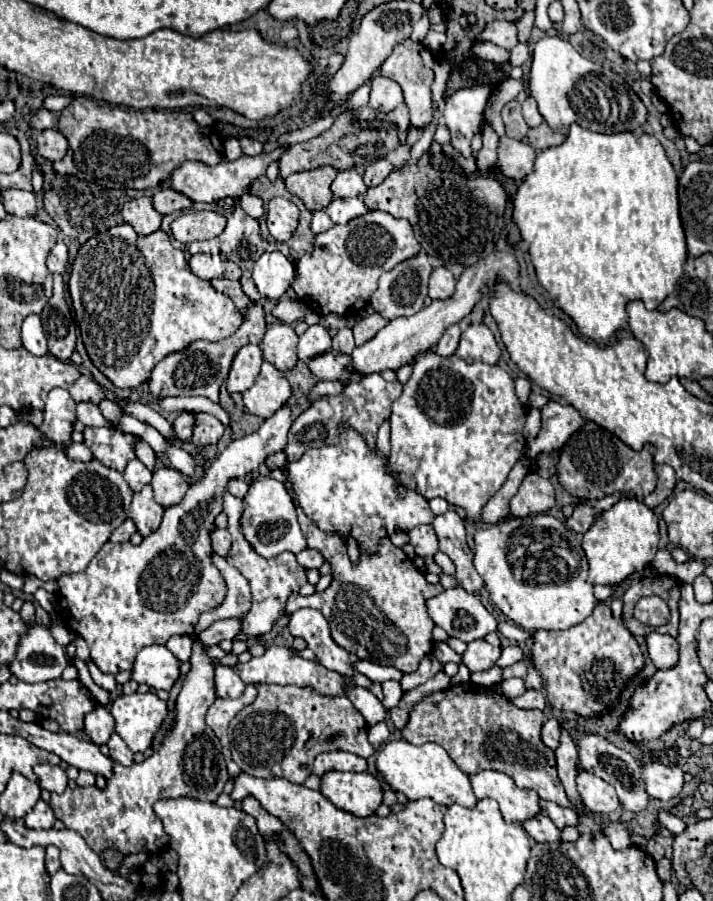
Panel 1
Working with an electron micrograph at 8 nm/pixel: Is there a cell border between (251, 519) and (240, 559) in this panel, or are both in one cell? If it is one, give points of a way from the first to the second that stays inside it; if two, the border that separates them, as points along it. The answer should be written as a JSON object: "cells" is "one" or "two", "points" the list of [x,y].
{"cells":"two","points":[[243,499],[245,510],[242,514],[241,529],[246,540],[252,544],[252,548],[264,558],[273,558],[285,551],[296,555]]}

